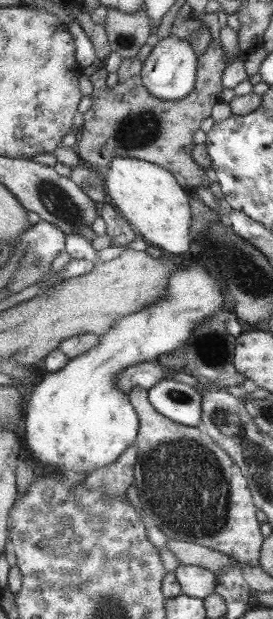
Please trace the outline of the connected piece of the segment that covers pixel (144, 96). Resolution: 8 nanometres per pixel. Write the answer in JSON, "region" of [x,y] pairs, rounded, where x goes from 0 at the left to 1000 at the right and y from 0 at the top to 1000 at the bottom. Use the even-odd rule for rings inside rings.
{"region":[[[769,66],[733,89],[714,142],[645,163],[593,163],[535,144],[520,132],[524,102],[495,92],[443,95],[425,113],[429,132],[403,144],[388,139],[388,113],[355,111],[326,123],[337,136],[337,150],[326,153],[333,170],[304,184],[304,200],[271,233],[286,254],[330,267],[374,270],[403,265],[410,254],[469,252],[597,268],[678,304],[762,304],[751,273],[711,258],[703,218],[711,212],[725,212],[725,202],[755,189],[773,189],[777,170],[810,163],[806,121],[835,97],[842,95],[828,95],[813,86],[813,73],[799,69],[791,74]]]}

